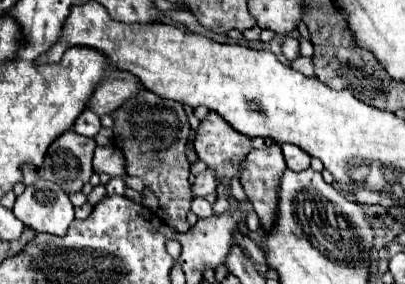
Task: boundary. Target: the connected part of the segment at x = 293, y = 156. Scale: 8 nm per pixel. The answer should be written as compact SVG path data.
M281 144L281 150L283 150L283 156L285 156L285 162L287 162L289 170L301 172L301 170L309 168L311 156L307 152L303 152L299 146L295 146L295 144Z

